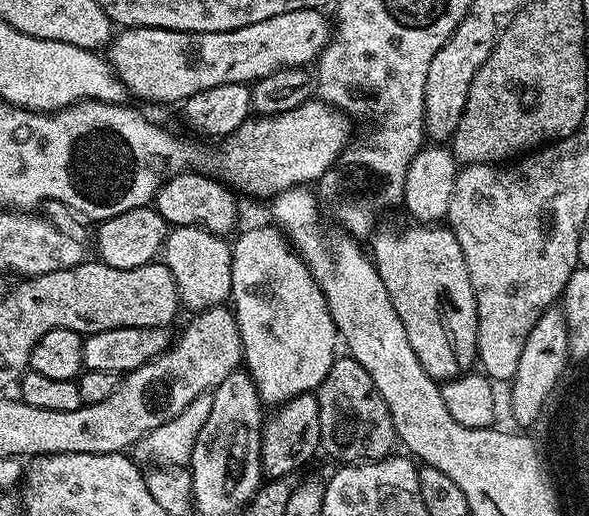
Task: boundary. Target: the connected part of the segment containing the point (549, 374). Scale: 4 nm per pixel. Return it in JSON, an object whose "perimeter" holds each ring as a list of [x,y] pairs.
{"perimeter":[[[555,306],[542,315],[536,326],[532,326],[532,334],[528,334],[528,342],[524,342],[524,350],[520,353],[520,366],[516,366],[516,374],[509,385],[510,412],[516,423],[534,424],[539,419],[547,400],[563,379],[566,363],[571,360],[566,314],[561,307]]]}

